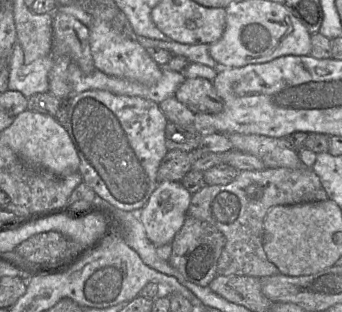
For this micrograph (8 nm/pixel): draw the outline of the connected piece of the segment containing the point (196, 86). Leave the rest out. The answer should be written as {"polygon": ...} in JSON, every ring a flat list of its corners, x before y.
{"polygon":[[186,78,174,96,194,114,217,114,224,107,223,100,213,83,205,78]]}

